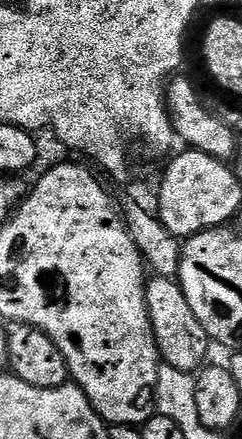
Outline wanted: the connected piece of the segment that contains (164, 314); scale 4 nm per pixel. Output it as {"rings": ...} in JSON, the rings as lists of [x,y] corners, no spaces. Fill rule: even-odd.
{"rings":[[[154,276],[146,284],[145,298],[162,362],[184,373],[200,370],[206,364],[205,356],[209,353],[211,338],[207,335],[203,323],[195,319],[195,311],[191,311],[191,303],[187,303],[187,295],[183,295],[180,284],[171,277]]]}

